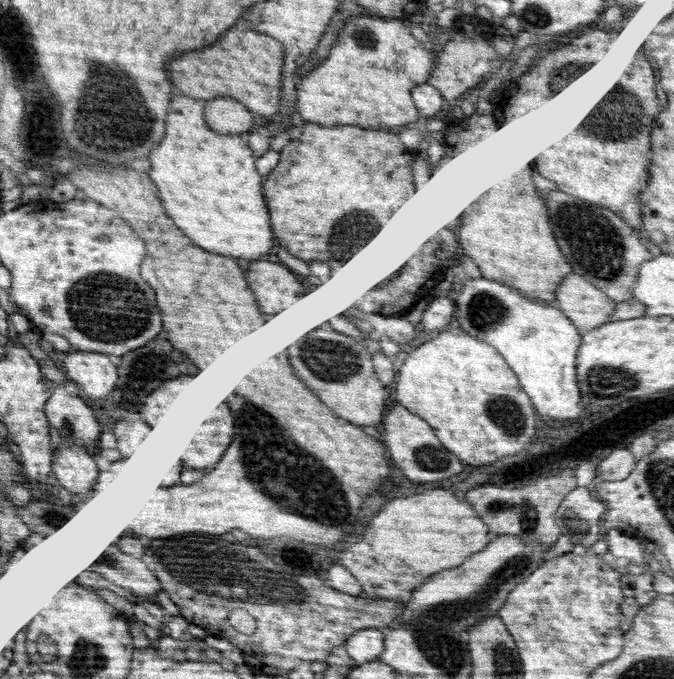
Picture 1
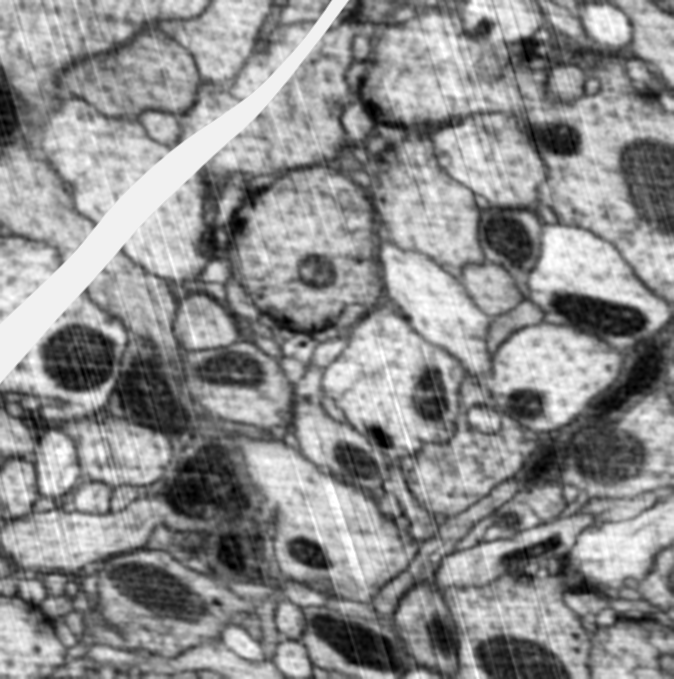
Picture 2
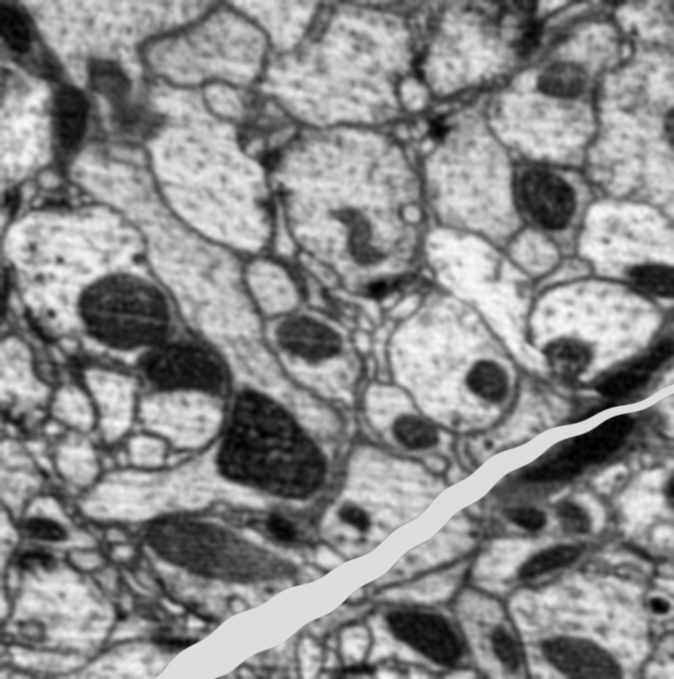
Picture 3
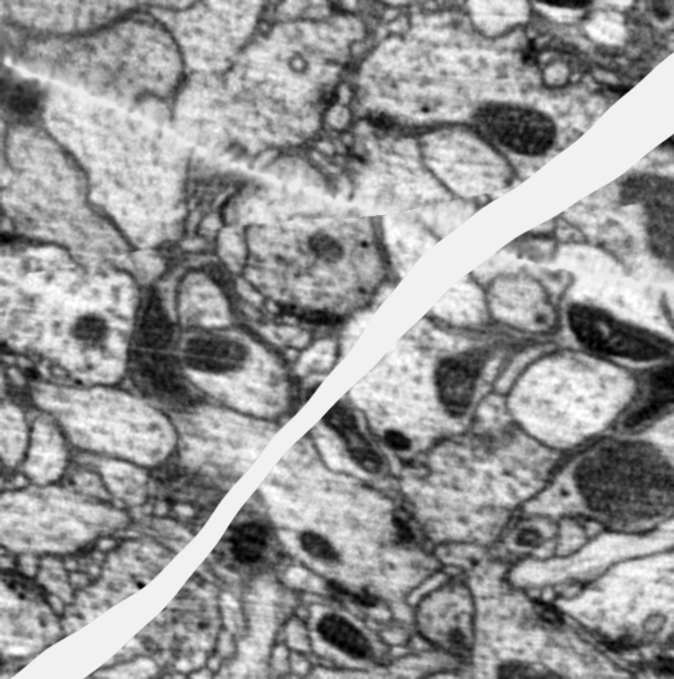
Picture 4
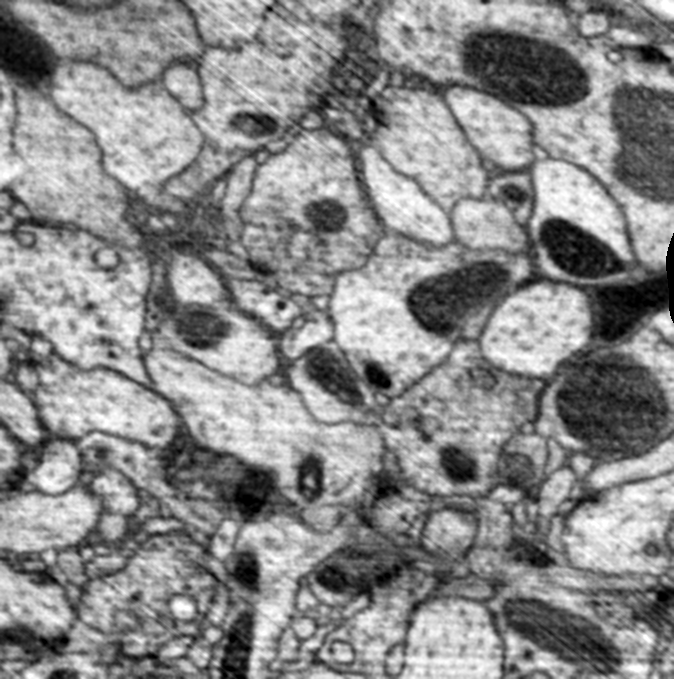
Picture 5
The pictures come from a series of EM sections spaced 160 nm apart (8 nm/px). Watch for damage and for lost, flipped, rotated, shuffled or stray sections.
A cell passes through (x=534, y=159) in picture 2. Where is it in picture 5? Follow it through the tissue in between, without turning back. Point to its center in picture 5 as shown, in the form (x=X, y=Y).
(x=501, y=134)

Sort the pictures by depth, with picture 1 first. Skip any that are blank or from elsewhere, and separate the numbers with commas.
1, 3, 2, 4, 5

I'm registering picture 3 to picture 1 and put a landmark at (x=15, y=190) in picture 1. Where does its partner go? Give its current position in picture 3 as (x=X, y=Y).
(x=30, y=194)

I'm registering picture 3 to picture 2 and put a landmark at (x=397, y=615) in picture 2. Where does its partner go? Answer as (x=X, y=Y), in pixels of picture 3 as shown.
(x=449, y=594)

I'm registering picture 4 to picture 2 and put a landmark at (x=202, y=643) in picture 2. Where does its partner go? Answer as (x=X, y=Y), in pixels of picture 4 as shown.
(x=219, y=646)

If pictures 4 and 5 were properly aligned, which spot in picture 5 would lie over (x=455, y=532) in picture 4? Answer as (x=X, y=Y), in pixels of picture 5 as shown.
(x=451, y=471)

